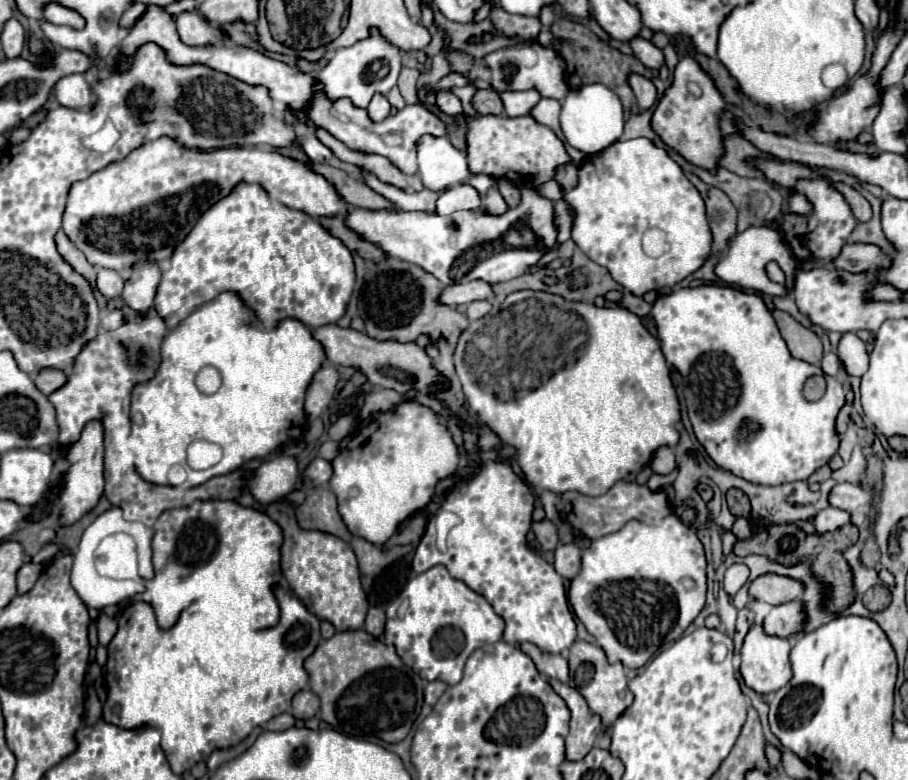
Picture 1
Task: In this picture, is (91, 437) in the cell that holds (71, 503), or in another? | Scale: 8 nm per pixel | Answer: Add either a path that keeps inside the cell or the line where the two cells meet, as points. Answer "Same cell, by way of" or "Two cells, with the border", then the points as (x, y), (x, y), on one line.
Same cell, by way of (82, 464)

